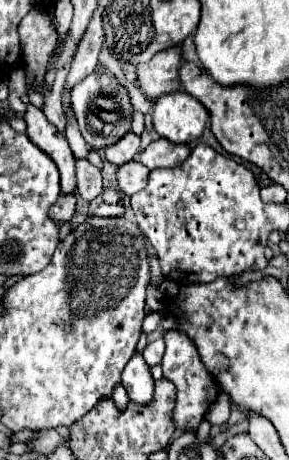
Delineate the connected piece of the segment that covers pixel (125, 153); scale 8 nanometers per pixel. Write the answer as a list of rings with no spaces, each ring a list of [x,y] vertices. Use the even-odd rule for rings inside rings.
[[[129,131],[121,141],[105,149],[105,159],[113,165],[123,165],[129,163],[137,153],[139,153],[139,137],[133,131]]]

